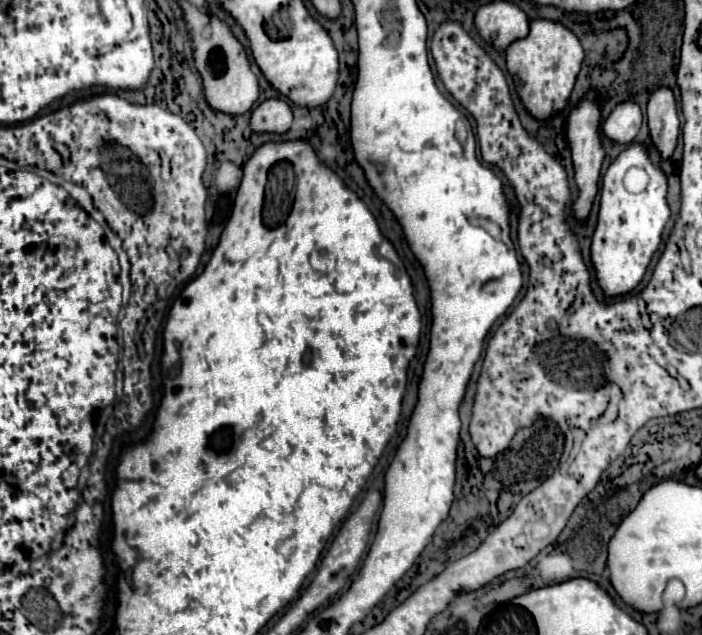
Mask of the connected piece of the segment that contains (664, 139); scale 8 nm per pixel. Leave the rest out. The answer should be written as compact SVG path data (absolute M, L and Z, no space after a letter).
M662 87L650 97L646 117L648 117L650 139L656 147L656 151L660 153L662 159L670 159L676 149L678 135L680 135L676 101L674 101L674 95L670 89Z

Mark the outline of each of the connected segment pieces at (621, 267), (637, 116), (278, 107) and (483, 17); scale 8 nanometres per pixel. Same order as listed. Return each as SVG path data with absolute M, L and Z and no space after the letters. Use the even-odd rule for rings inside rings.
M630 145L608 167L602 185L598 225L590 245L590 261L596 271L596 281L606 297L626 295L632 289L636 289L636 285L642 281L648 263L660 245L664 225L670 219L670 207L666 203L666 187L668 187L666 175L652 165L652 161L648 159L648 151L640 145ZM630 167L640 167L648 171L650 181L646 191L642 193L626 191L622 179Z
M626 101L610 113L606 123L602 125L602 131L610 141L620 143L620 145L630 145L634 137L638 135L640 125L642 125L640 107L632 101Z
M268 99L252 111L250 129L254 133L286 133L292 127L292 111L286 101Z
M492 1L478 9L474 25L482 41L496 51L506 51L514 41L524 39L530 31L526 13L510 1Z

